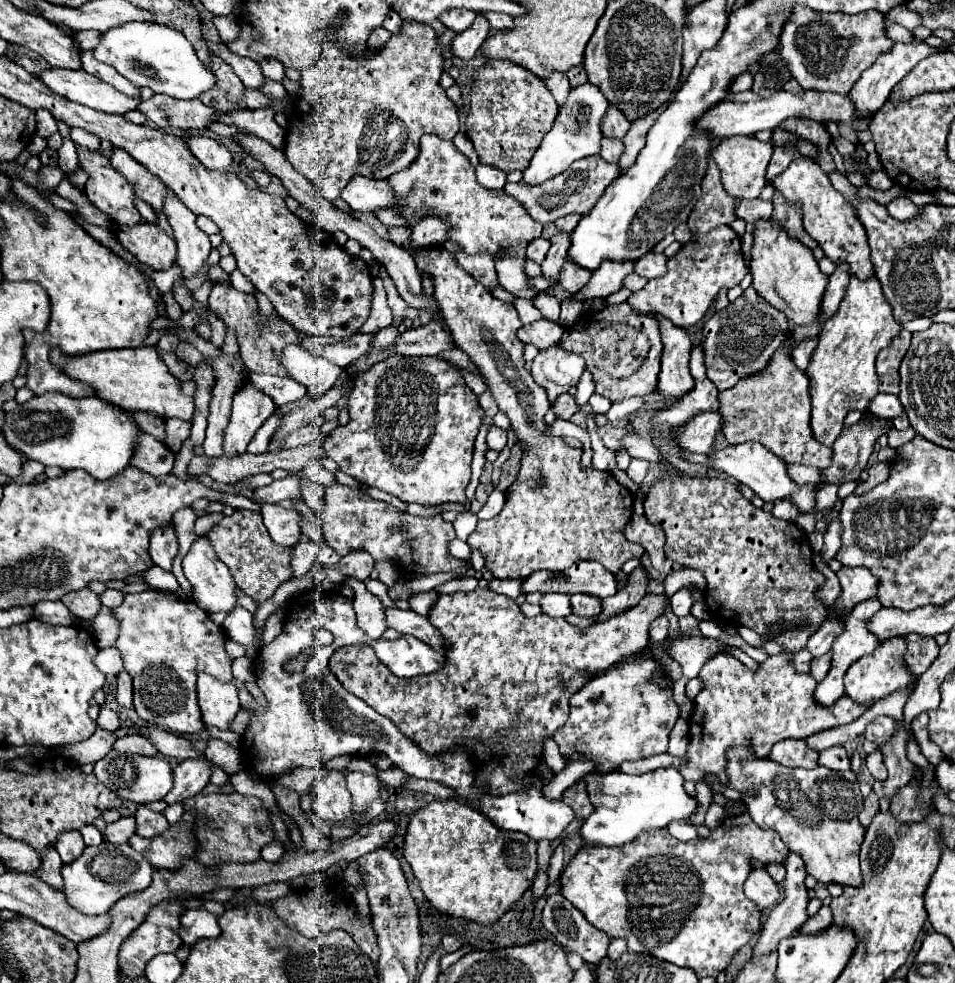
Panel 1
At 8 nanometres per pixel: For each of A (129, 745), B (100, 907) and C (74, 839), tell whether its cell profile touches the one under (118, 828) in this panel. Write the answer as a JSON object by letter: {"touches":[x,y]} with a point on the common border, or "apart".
{"A":"apart","B":{"touches":[115,843]},"C":"apart"}

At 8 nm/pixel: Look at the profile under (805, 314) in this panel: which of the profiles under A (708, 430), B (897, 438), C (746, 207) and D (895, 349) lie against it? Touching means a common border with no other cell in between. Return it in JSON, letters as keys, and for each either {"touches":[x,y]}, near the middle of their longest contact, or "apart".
{"A":"apart","B":"apart","C":{"touches":[763,218]},"D":"apart"}

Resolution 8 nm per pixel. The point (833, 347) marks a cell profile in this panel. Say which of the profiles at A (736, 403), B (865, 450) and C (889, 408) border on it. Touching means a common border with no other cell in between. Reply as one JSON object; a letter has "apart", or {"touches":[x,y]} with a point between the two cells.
{"A":{"touches":[810,414]},"B":{"touches":[837,437]},"C":{"touches":[871,399]}}

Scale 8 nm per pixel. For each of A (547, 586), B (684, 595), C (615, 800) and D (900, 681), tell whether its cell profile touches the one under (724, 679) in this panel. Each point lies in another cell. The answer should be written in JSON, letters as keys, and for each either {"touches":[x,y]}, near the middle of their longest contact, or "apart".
{"A":"apart","B":"apart","C":{"touches":[654,769]},"D":{"touches":[859,701]}}

